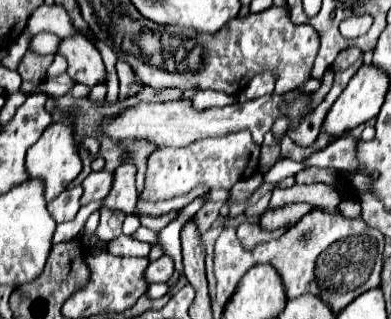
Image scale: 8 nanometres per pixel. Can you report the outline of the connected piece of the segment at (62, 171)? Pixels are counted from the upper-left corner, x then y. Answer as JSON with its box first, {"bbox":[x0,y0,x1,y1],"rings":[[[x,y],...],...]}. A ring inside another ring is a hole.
{"bbox":[27,116,83,202],"rings":[[[69,116],[49,124],[47,130],[41,134],[41,138],[27,152],[27,172],[31,178],[43,178],[47,202],[57,198],[69,186],[69,182],[73,182],[79,176],[81,168],[83,164],[79,158],[79,148],[77,148],[77,140]]]}

